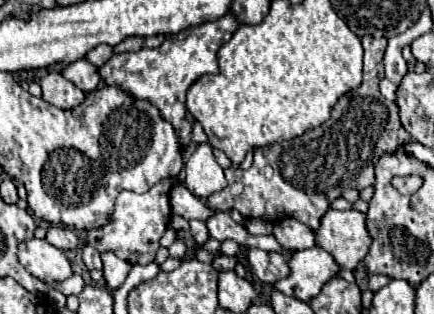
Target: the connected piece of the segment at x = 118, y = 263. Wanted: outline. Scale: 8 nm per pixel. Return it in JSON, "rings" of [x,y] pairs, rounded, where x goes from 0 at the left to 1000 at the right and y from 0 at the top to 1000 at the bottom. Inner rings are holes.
{"rings":[[[237,806],[233,818],[237,818],[237,869],[242,869],[237,882],[247,895],[247,914],[265,927],[270,914],[283,908],[288,882],[297,876],[302,838],[274,825],[265,806]]]}

